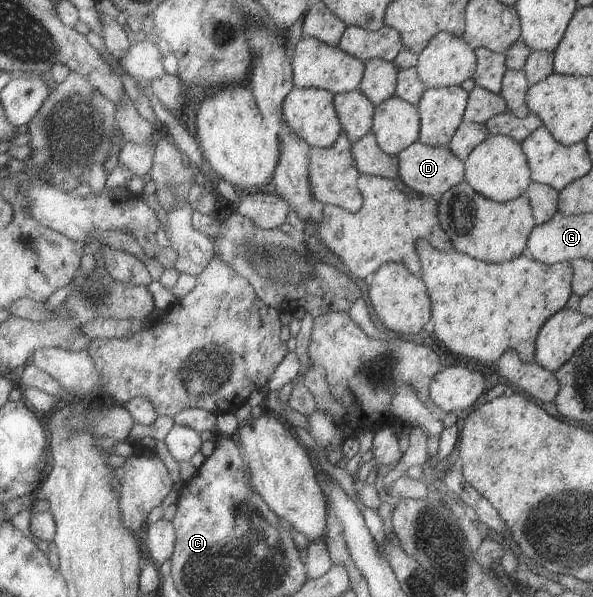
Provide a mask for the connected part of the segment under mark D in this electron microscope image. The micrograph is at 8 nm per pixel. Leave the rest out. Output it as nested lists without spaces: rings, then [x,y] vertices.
[[[417,141],[408,145],[396,156],[398,157],[397,178],[418,194],[435,198],[464,181],[464,162],[457,159],[446,146],[428,146]]]

